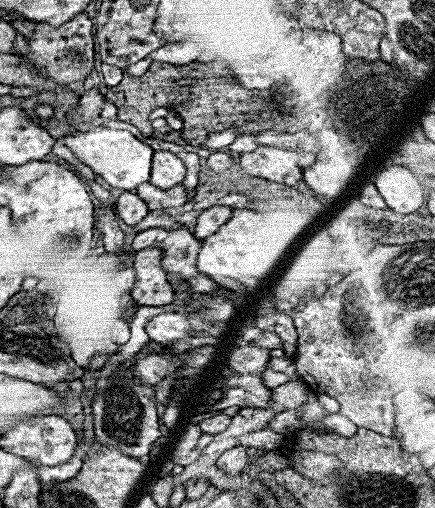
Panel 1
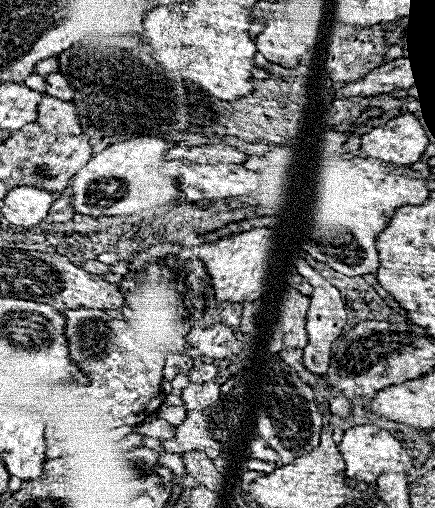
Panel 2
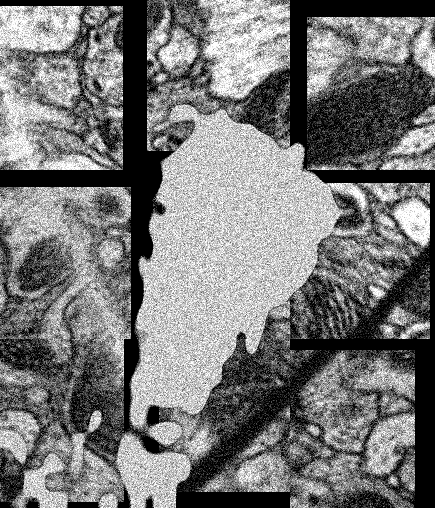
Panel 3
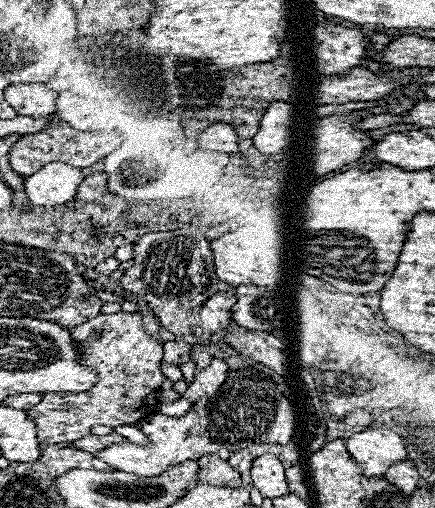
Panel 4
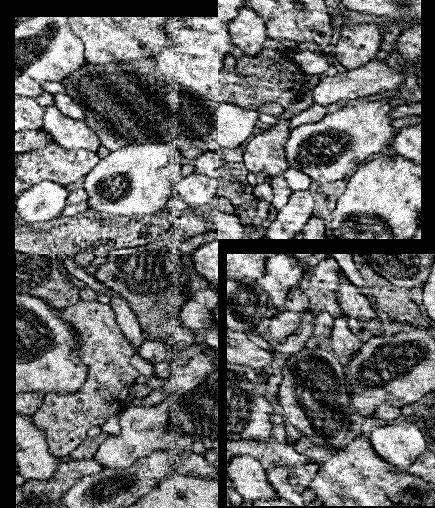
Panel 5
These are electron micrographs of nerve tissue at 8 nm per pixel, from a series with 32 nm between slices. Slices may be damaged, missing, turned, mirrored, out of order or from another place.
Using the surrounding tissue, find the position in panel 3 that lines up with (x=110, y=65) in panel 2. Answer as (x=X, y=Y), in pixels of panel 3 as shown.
(x=385, y=91)

